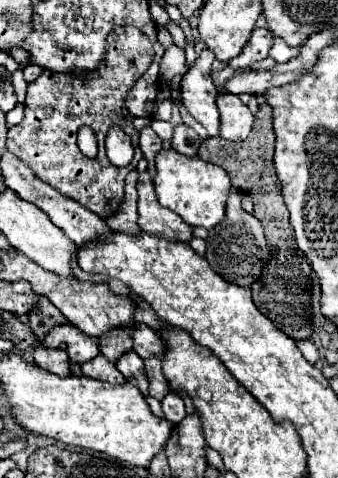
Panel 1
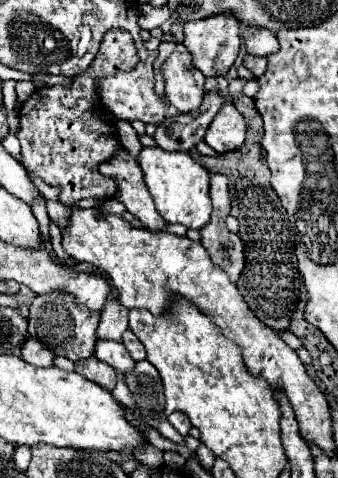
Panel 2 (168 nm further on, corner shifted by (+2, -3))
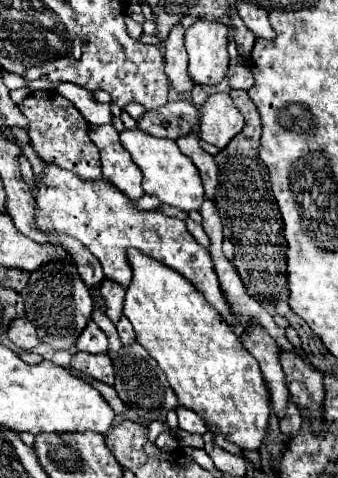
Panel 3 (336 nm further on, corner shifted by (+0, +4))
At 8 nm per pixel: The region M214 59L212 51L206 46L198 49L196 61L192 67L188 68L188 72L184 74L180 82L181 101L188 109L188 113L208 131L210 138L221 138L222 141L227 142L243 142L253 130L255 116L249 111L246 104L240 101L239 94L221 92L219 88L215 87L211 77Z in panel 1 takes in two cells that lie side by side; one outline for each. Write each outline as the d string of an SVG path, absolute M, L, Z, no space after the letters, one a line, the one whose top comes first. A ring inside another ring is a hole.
M206 46L198 49L196 61L180 82L181 101L188 113L208 131L210 138L219 138L220 115L216 100L220 89L215 87L211 77L214 59Z
M219 92L216 104L220 115L219 138L227 142L243 142L248 138L255 116L240 101L239 94Z

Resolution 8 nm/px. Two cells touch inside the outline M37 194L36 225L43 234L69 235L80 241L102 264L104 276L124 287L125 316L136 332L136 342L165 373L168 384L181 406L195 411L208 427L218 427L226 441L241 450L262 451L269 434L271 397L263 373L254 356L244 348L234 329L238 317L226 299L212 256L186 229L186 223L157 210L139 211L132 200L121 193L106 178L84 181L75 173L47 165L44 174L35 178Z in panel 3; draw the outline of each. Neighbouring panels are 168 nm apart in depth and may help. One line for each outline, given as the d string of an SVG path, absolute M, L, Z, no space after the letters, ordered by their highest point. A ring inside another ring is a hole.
M47 165L44 174L35 178L37 194L36 225L43 234L69 235L80 241L102 264L104 276L128 289L133 269L128 262L127 250L133 248L181 273L196 286L208 303L226 320L231 331L238 327L238 317L226 299L218 274L214 271L212 256L186 229L186 223L160 213L157 210L139 211L132 200L121 193L106 178L84 181L75 173L53 165Z
M133 248L127 255L133 277L125 290L123 316L134 327L136 342L165 373L181 406L195 411L206 426L218 427L226 441L241 450L262 451L269 434L271 397L254 356L181 273Z

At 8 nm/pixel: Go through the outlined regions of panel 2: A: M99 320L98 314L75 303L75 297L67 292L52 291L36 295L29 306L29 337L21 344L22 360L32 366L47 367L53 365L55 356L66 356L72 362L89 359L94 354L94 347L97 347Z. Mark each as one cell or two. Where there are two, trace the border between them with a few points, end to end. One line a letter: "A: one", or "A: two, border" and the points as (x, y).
A: two, border (29, 337), (33, 337), (41, 342), (55, 355)

